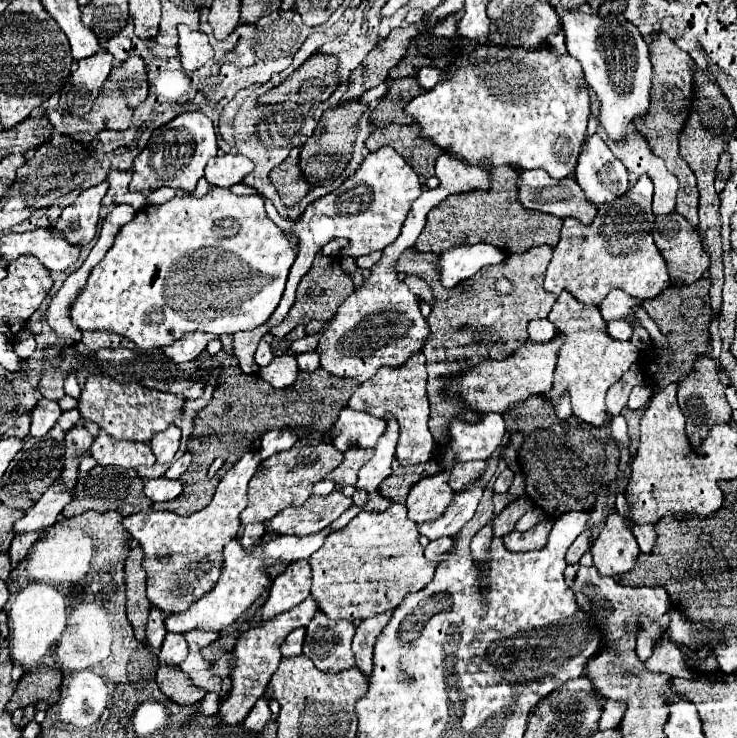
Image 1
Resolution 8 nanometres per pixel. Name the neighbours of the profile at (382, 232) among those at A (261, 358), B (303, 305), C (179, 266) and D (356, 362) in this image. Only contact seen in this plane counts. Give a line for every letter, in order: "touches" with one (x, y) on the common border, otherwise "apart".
A: touches (254, 353)
B: touches (294, 299)
C: touches (281, 296)
D: touches (402, 223)

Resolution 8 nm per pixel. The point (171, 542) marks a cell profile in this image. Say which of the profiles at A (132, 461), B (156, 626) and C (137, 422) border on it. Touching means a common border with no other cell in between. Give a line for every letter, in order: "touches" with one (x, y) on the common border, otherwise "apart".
A: apart
B: touches (159, 609)
C: apart

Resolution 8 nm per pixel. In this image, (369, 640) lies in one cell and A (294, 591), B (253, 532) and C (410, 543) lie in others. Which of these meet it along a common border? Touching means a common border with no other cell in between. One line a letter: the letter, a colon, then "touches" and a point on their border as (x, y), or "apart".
A: apart
B: apart
C: touches (376, 614)

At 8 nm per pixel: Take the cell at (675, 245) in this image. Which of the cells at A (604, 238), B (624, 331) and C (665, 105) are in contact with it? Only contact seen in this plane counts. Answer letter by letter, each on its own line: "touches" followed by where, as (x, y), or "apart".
A: touches (660, 251)
B: apart
C: touches (686, 218)

